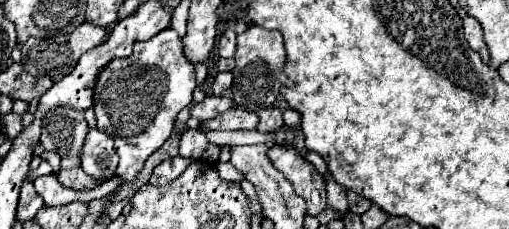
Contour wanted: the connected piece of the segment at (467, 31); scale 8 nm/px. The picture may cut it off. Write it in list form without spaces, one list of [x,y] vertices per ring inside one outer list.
[[[466,17],[466,19],[464,19],[464,37],[466,37],[468,45],[470,45],[474,51],[480,53],[482,61],[488,63],[488,61],[490,61],[490,53],[488,53],[488,47],[486,47],[486,43],[484,43],[484,39],[482,39],[482,27],[478,25],[478,21],[476,21],[474,17]]]

